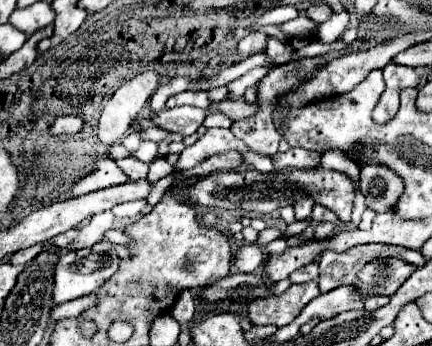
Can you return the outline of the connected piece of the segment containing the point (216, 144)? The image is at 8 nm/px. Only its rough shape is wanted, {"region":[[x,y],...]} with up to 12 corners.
{"region":[[209,128],[187,146],[175,168],[187,170],[209,154],[245,152],[229,128]]}

